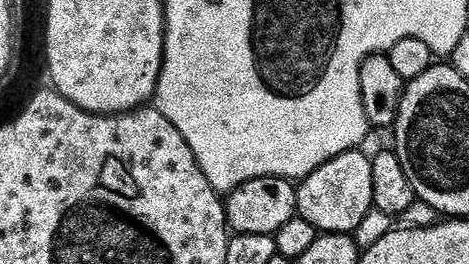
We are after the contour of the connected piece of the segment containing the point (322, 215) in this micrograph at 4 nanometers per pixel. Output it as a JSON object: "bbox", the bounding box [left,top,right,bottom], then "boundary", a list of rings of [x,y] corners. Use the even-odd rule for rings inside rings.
{"bbox":[297,150,374,234],"boundary":[[[362,150],[345,152],[308,174],[297,185],[297,215],[304,217],[322,234],[353,234],[374,208],[372,159]]]}

